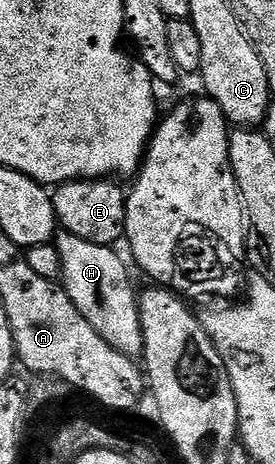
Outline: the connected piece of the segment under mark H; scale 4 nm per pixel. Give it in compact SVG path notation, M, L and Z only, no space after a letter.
M66 232L60 233L53 244L61 256L63 269L62 285L69 300L83 313L85 320L110 346L123 354L139 356L143 353L143 329L139 319L139 299L137 289L131 283L131 274L118 254L118 249L101 244L89 244Z

